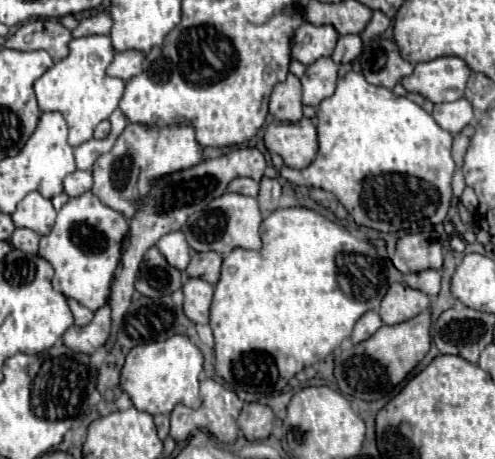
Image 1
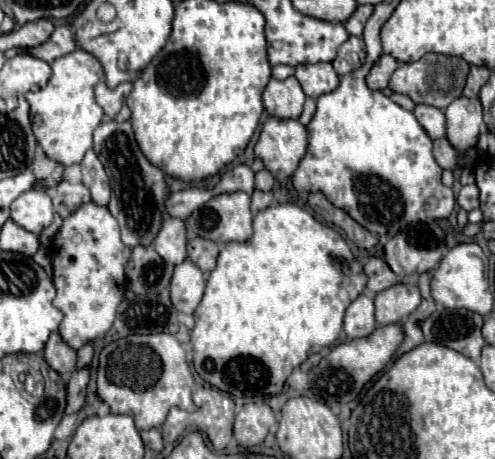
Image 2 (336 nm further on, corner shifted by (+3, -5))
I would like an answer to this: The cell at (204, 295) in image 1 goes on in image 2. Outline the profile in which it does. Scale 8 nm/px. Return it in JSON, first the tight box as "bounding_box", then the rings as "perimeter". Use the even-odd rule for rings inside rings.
{"bounding_box":[170,258,206,314],"perimeter":[[[186,258],[182,264],[178,264],[174,268],[174,276],[170,282],[174,308],[178,312],[192,314],[202,300],[204,284],[206,284],[206,280],[202,276],[202,270],[192,260]]]}

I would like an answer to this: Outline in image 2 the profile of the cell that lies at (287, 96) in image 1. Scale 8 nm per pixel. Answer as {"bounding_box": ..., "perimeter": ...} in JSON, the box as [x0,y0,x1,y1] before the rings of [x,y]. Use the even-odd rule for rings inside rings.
{"bounding_box":[262,76,304,118],"perimeter":[[[294,76],[286,80],[272,78],[262,94],[266,112],[276,118],[298,118],[302,114],[304,98],[300,82]]]}

